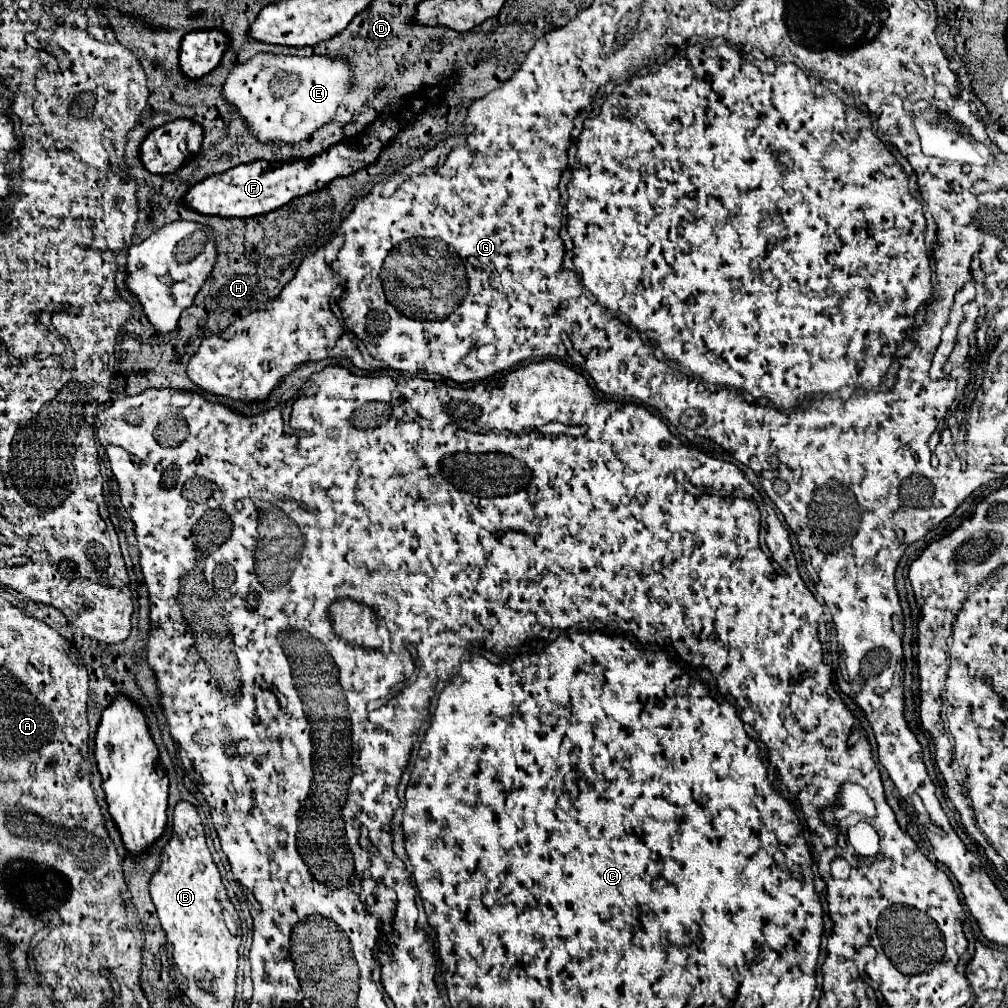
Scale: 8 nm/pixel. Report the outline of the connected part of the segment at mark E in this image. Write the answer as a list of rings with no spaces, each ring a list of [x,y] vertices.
[[[259,52],[231,70],[223,86],[223,98],[241,112],[257,140],[301,142],[333,120],[347,92],[351,92],[353,80],[355,70],[345,56],[313,54],[311,58],[293,58],[291,54]]]

